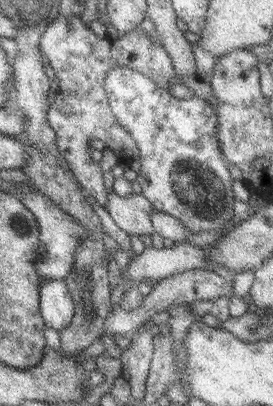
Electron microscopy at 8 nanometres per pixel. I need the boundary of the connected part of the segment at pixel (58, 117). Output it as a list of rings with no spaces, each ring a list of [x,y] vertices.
[[[63,16],[55,18],[52,25],[41,38],[40,50],[48,59],[50,67],[55,71],[59,82],[57,98],[50,106],[48,119],[57,136],[57,149],[67,159],[71,171],[74,173],[81,187],[85,187],[91,197],[95,197],[101,205],[107,205],[105,185],[101,167],[95,165],[91,159],[89,148],[93,144],[103,145],[113,150],[118,159],[125,159],[128,163],[140,159],[140,148],[133,135],[117,121],[104,91],[105,78],[109,70],[119,67],[133,68],[149,76],[161,88],[168,88],[169,82],[177,78],[176,68],[172,57],[158,39],[151,39],[138,30],[120,35],[117,39],[98,37],[81,19],[81,16]]]

